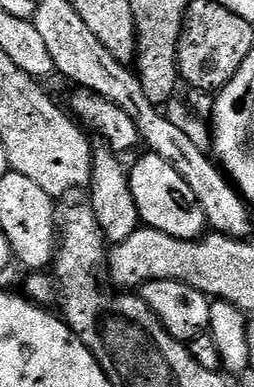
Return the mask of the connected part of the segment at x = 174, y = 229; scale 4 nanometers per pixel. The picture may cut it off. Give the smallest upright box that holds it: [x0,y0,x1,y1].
[130,153,208,242]

